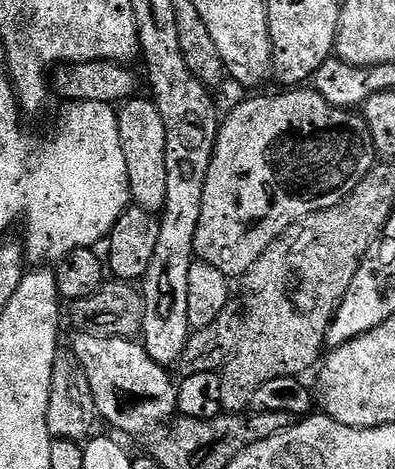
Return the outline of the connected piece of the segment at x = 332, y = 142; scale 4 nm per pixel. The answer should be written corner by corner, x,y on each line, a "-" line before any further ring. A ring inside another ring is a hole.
313,89
291,90
295,91
247,99
228,115
226,112
220,122
215,152
205,177
205,193
201,197
195,255
222,275
242,277
284,231
319,210
326,191
343,193
354,188
358,180
372,174
371,166
377,162
375,142
362,114
354,115
354,110
333,106

